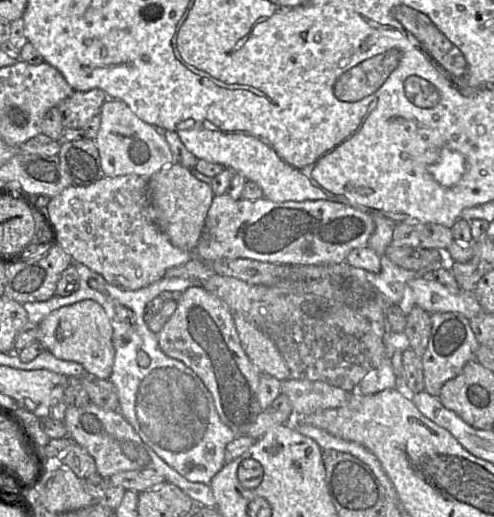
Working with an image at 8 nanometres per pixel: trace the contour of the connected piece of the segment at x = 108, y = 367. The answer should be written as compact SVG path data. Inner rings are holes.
M82 300L52 311L38 324L37 341L56 358L81 364L86 373L110 380L115 350L113 329L104 308L94 300Z

